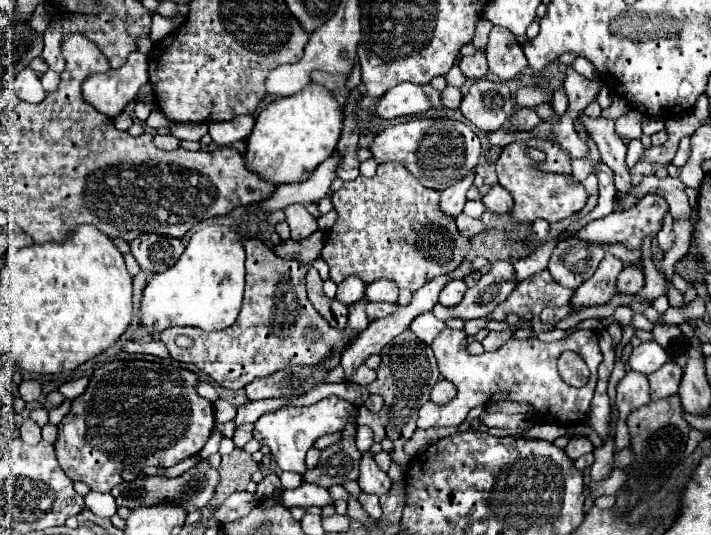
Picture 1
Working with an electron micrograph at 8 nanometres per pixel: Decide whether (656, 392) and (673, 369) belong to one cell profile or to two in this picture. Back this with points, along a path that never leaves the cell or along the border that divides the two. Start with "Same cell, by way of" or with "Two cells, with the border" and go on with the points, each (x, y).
Same cell, by way of (671, 383)

